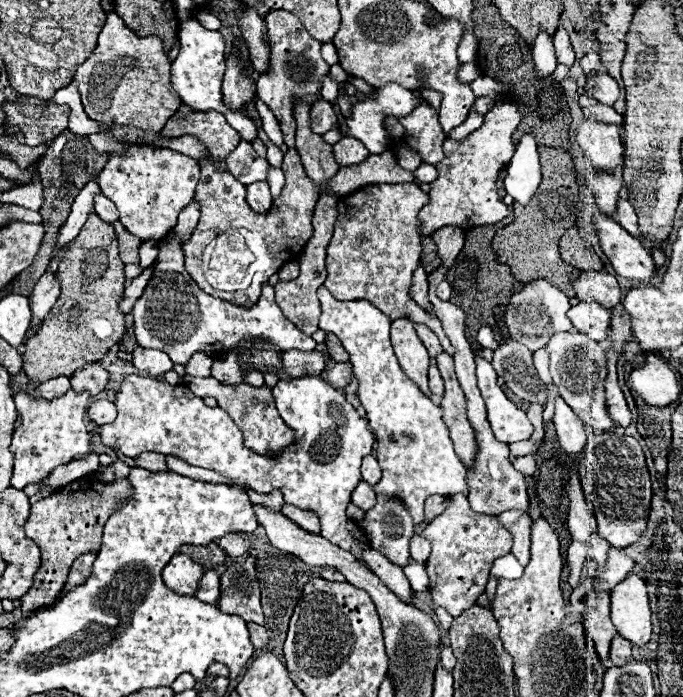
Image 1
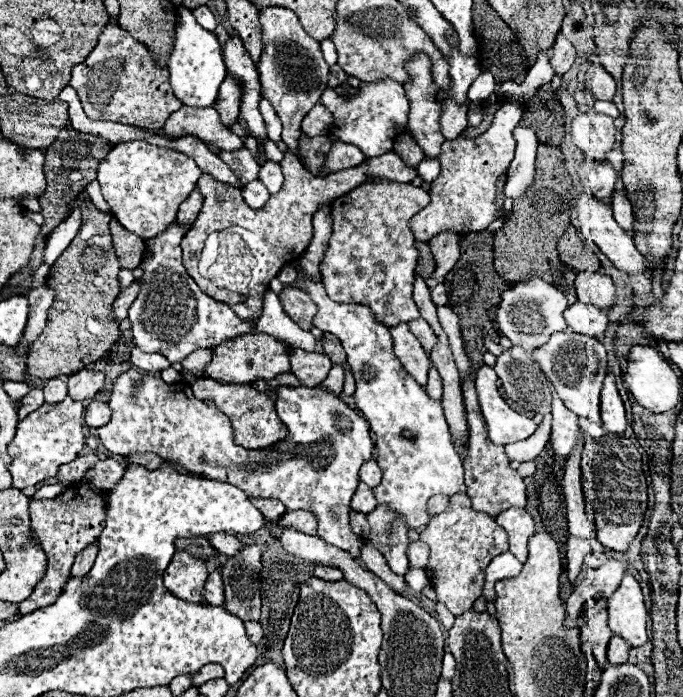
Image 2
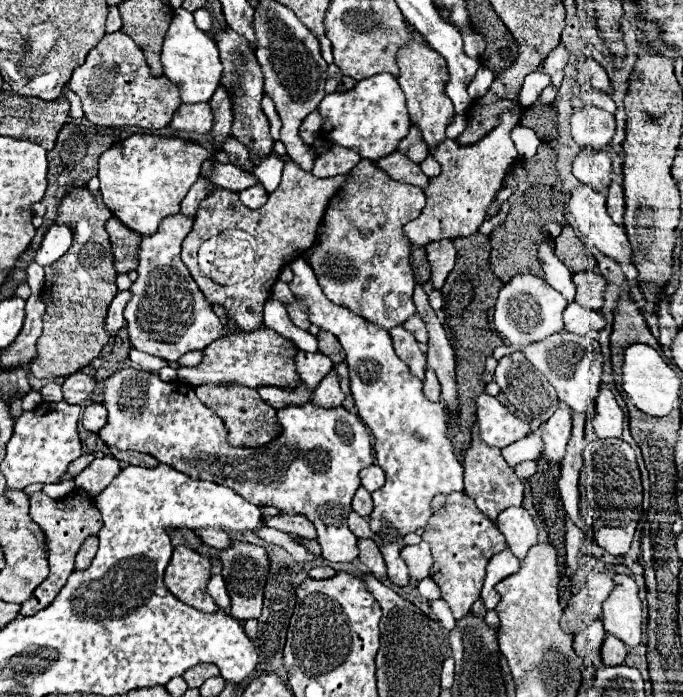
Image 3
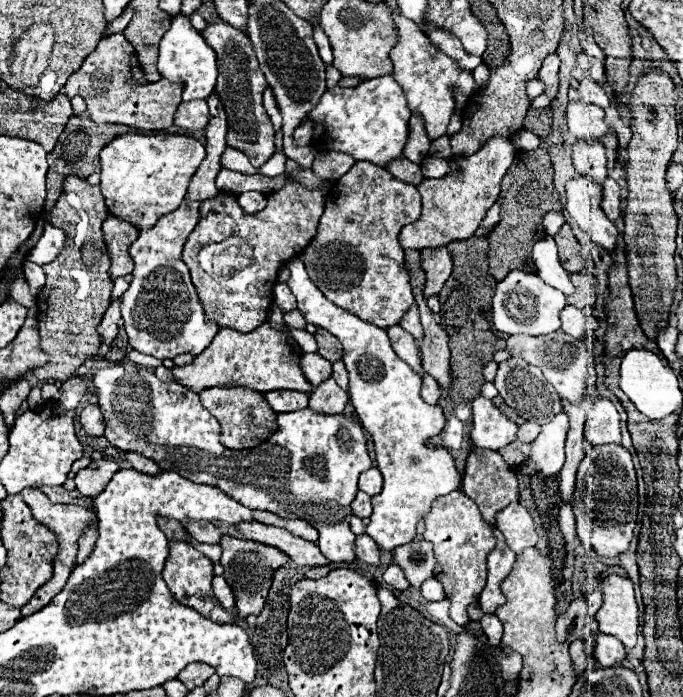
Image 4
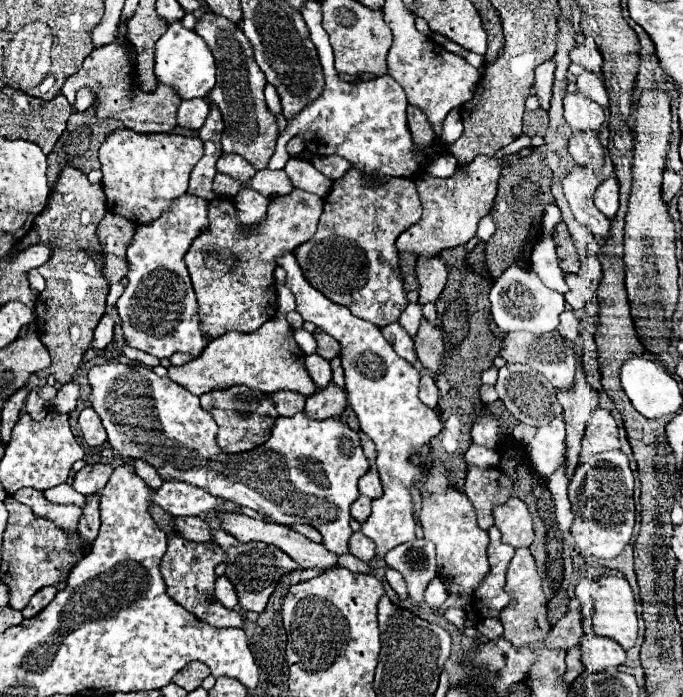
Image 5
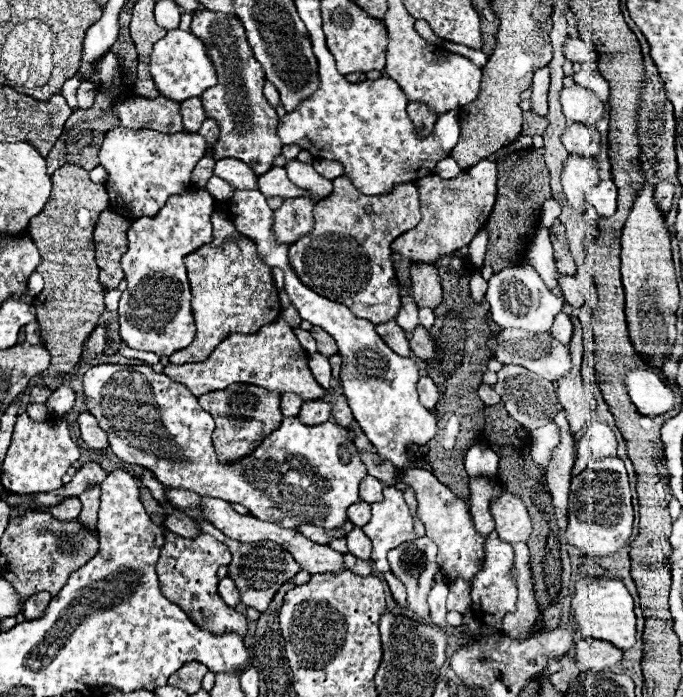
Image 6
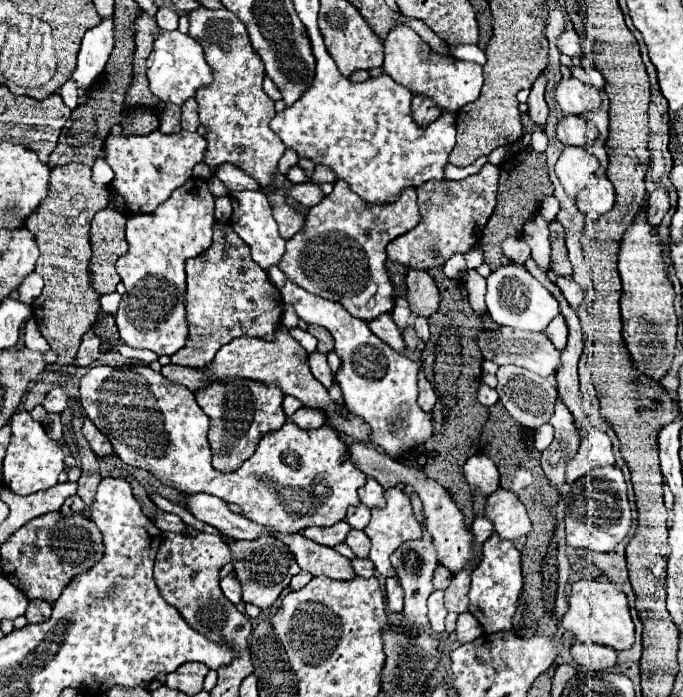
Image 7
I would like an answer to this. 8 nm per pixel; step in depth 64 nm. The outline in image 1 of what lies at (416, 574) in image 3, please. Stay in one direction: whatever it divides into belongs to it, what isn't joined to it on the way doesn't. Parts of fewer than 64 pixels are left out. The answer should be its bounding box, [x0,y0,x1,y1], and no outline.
[410,534,430,564]

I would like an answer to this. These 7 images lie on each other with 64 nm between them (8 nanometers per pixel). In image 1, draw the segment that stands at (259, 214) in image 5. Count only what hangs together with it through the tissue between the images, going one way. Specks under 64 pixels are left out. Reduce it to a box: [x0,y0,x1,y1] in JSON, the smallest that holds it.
[248,182,273,214]

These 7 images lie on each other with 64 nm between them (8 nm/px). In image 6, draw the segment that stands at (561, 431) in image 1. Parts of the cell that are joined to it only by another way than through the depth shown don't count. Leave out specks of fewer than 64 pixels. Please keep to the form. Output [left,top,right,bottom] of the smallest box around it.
[530,422,560,468]

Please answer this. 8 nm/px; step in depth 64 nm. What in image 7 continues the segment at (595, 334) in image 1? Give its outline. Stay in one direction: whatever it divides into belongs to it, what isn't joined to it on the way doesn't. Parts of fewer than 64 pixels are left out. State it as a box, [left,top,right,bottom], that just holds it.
[546,316,568,350]

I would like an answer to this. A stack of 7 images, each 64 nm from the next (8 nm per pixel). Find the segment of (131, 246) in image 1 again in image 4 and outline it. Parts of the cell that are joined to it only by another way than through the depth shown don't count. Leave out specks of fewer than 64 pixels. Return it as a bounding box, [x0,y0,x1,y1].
[102,216,138,278]

